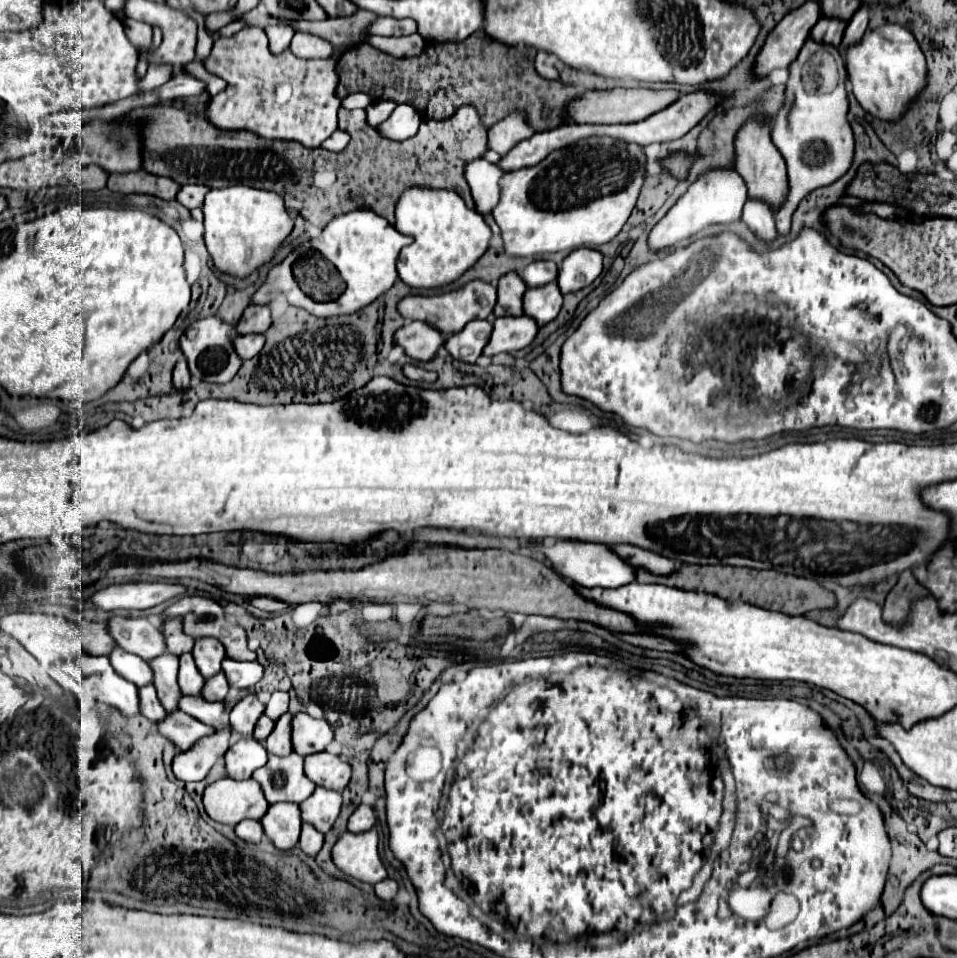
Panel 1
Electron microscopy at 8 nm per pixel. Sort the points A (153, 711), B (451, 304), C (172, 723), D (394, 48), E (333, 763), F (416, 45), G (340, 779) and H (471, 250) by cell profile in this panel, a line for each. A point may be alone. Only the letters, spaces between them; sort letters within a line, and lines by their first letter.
A
B
C
D F
E G
H

